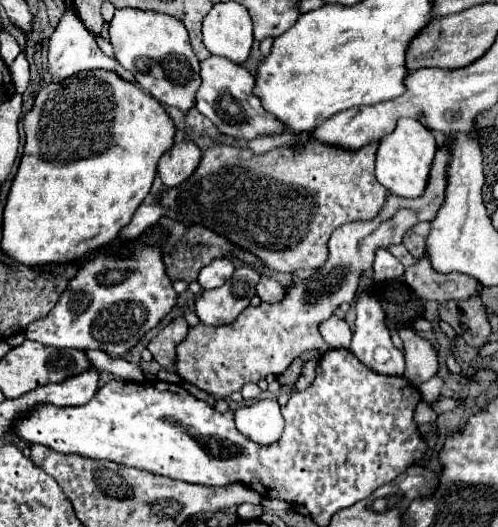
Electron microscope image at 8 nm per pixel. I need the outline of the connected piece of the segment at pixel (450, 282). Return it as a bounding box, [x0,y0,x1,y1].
[403,258,481,302]

